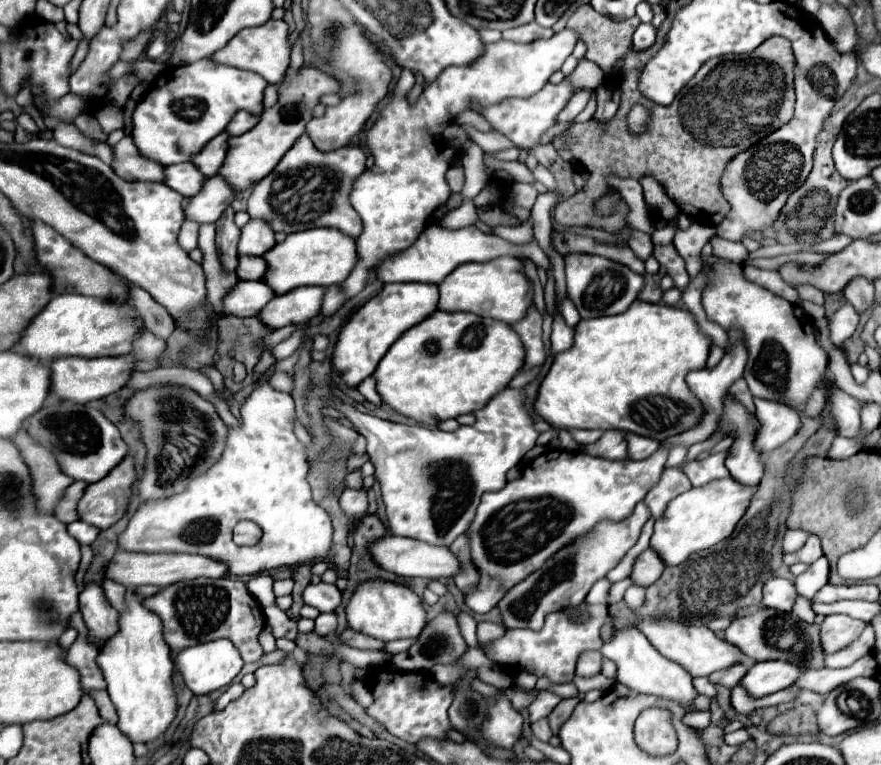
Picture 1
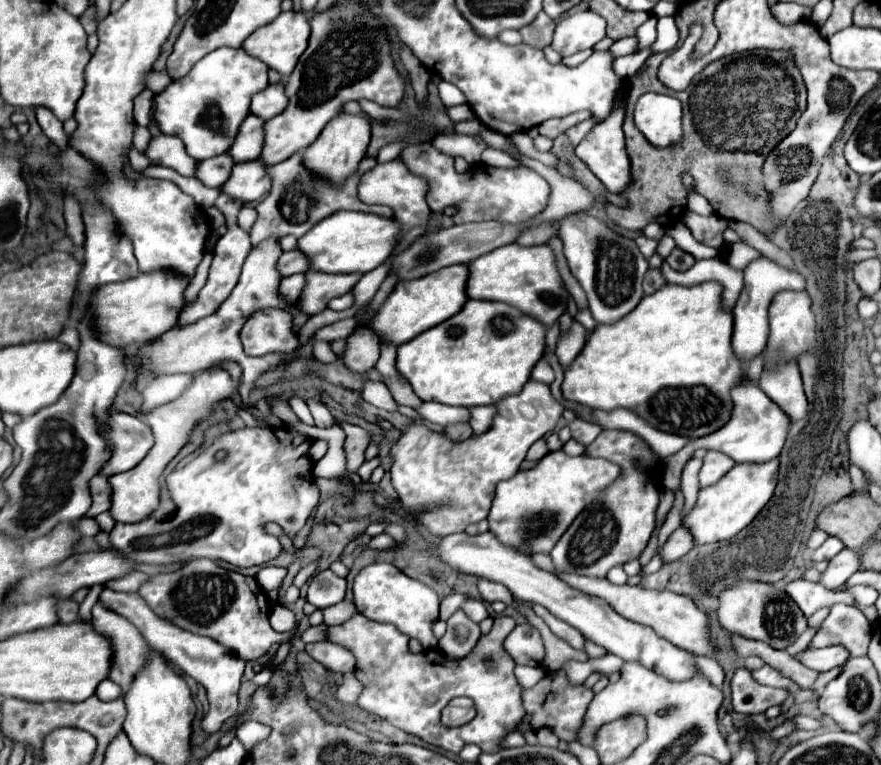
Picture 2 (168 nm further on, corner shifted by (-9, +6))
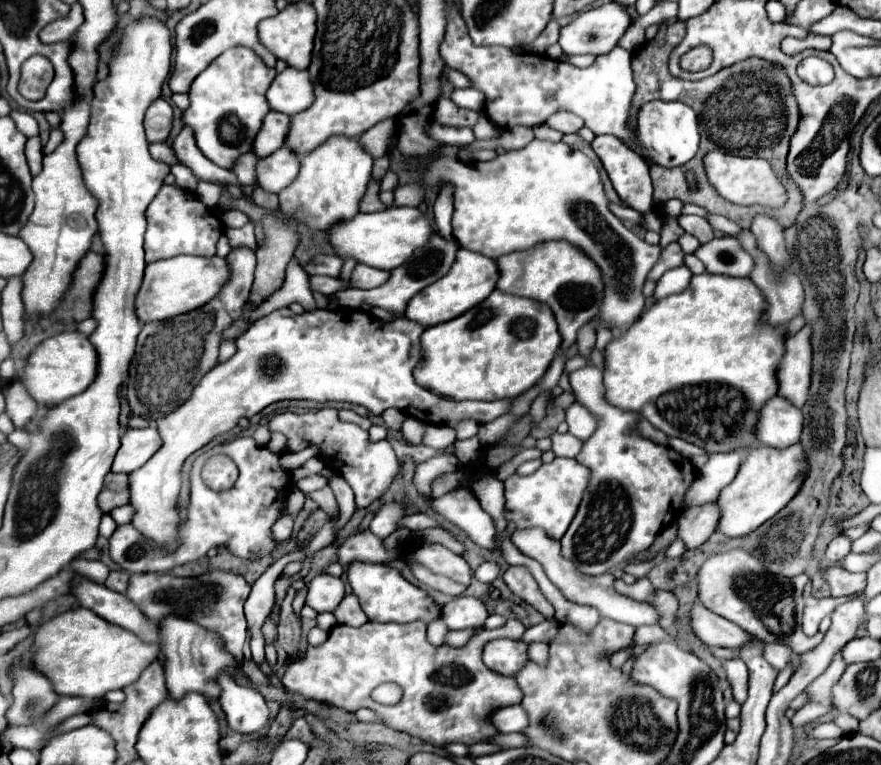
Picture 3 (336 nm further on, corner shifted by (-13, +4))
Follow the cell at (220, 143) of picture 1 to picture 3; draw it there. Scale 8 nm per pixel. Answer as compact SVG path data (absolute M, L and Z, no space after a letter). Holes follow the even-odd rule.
M282 112L266 114L262 130L254 144L254 154L260 154L260 158L264 158L264 156L270 156L272 152L276 152L278 148L282 148L286 144L288 128L290 128L290 116L286 116Z

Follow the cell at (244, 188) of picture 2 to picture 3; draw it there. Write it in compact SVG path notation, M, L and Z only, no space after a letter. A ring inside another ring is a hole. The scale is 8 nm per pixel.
M282 146L268 158L258 162L258 182L260 188L278 194L286 186L290 186L300 170L300 160L290 146Z

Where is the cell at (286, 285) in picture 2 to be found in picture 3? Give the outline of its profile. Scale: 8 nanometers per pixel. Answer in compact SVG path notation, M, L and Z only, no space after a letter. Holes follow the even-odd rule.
M310 276L310 286L314 292L322 292L326 296L352 288L350 280L340 280L340 278L332 278L332 276Z

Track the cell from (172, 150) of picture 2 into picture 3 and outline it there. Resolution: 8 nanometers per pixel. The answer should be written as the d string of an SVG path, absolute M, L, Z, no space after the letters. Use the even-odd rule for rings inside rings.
M184 126L182 132L176 136L174 140L174 146L176 150L176 156L180 158L180 162L184 166L188 166L200 180L206 180L206 182L224 182L224 184L236 184L241 188L241 184L238 178L230 172L230 170L224 170L220 166L216 166L214 162L210 162L202 150L196 146L196 138L194 138L194 132L190 126Z

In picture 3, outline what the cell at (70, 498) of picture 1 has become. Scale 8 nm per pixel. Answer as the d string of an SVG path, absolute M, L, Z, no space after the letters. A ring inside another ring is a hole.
M110 472L104 480L104 488L98 496L98 502L104 512L110 512L116 506L130 502L130 490L128 490L128 474L114 474Z

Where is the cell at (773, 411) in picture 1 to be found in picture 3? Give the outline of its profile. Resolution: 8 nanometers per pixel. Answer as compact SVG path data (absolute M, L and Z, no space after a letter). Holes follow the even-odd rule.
M708 272L694 276L692 286L652 304L638 322L608 344L604 370L606 400L616 408L632 410L644 416L666 436L682 438L704 448L708 454L754 446L754 430L762 406L772 396L782 394L786 400L794 402L794 406L802 408L808 398L812 374L812 328L804 326L786 340L782 328L770 326L764 320L766 308L768 302L762 290L750 278L732 278L726 274Z

